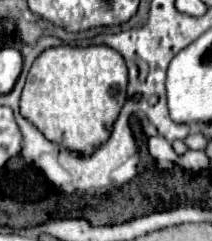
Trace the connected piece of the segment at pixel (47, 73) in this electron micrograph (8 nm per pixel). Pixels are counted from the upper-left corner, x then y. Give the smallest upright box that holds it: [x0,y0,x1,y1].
[20,44,126,156]

